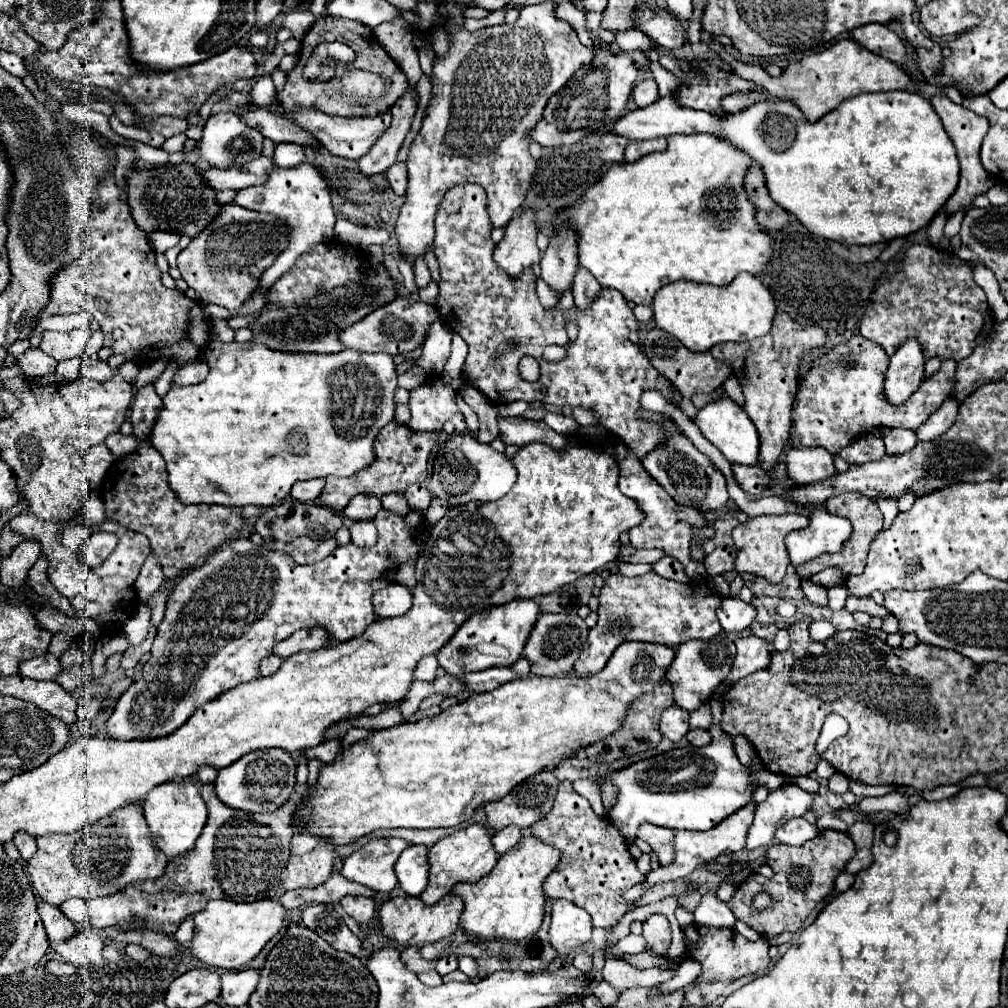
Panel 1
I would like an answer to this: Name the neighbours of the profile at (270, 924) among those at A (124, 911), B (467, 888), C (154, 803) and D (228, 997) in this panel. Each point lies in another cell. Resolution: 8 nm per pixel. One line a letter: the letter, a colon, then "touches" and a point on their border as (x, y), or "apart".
A: touches (232, 901)
B: apart
C: apart
D: touches (233, 970)

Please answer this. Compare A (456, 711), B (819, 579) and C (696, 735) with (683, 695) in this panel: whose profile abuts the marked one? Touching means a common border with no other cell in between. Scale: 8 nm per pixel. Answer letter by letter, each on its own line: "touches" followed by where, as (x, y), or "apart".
A: touches (670, 665)
B: apart
C: apart

